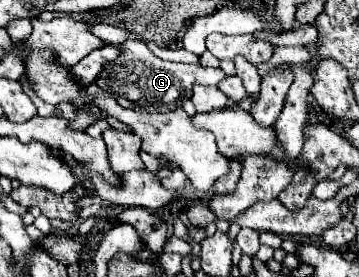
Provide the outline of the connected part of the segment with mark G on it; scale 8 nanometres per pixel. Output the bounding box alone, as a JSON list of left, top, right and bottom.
[96,39,226,111]

